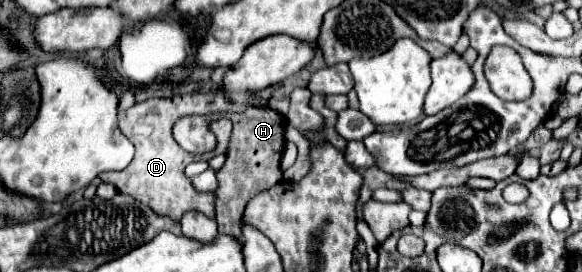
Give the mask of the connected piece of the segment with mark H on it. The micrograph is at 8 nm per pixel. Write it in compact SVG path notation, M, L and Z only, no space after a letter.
M248 107L244 113L228 113L232 121L232 139L226 165L216 173L220 187L216 189L216 223L220 235L242 239L240 219L246 203L260 191L270 189L282 179L280 157L284 151L284 117L272 109Z

